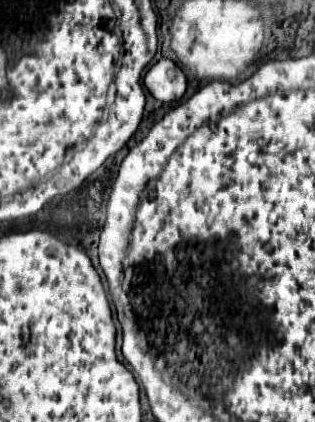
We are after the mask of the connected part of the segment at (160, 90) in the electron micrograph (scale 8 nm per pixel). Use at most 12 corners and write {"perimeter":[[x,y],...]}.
{"perimeter":[[160,58],[144,76],[146,90],[160,102],[180,100],[184,72]]}

